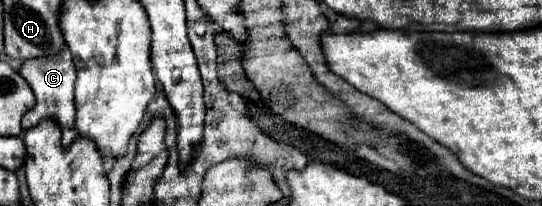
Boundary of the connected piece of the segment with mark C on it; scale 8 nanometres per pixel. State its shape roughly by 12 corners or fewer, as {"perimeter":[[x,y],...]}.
{"perimeter":[[66,47],[22,61],[36,105],[22,129],[52,117],[68,147],[76,137],[76,67]]}

